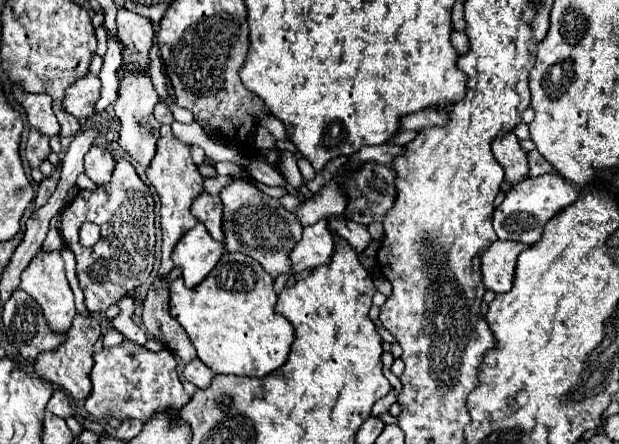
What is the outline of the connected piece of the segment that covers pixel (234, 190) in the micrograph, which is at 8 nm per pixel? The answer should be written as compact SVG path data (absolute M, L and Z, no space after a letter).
M235 179L221 191L223 201L223 233L227 251L239 251L257 259L275 279L279 273L291 273L289 249L301 239L301 223L295 215L279 205L275 197L265 195L247 179Z

